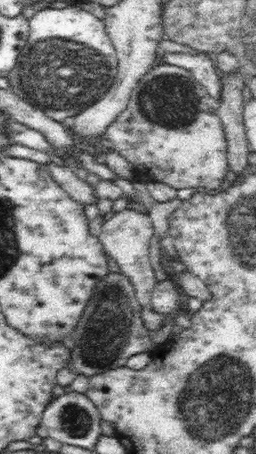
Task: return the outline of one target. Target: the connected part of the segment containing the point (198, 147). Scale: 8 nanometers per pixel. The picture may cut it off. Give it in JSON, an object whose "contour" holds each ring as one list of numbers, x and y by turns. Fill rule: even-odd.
{"contour":[[158,62,139,81,126,110,106,129,100,144,117,151,130,162,140,181,162,182,177,190,188,187,218,190,226,185,226,174,229,171,228,143,218,109,217,100,193,78,190,70]]}

